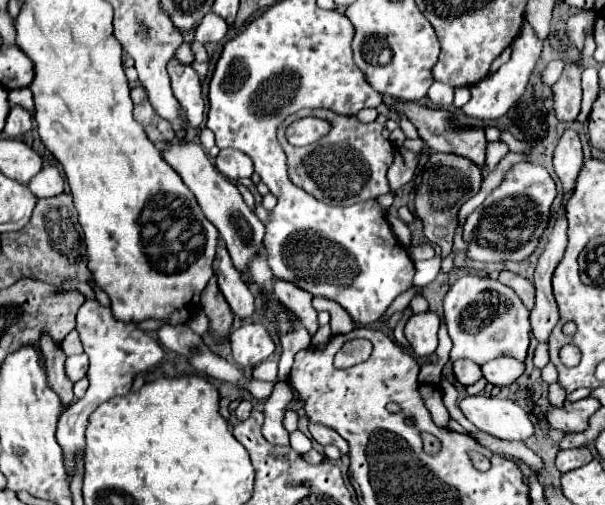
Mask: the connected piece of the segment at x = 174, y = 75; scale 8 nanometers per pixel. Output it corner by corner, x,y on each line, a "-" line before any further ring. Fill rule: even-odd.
170,59
166,69
172,79
172,91
182,105
188,125
200,127
204,121
204,97
198,73
192,69
192,65
184,65
178,59

